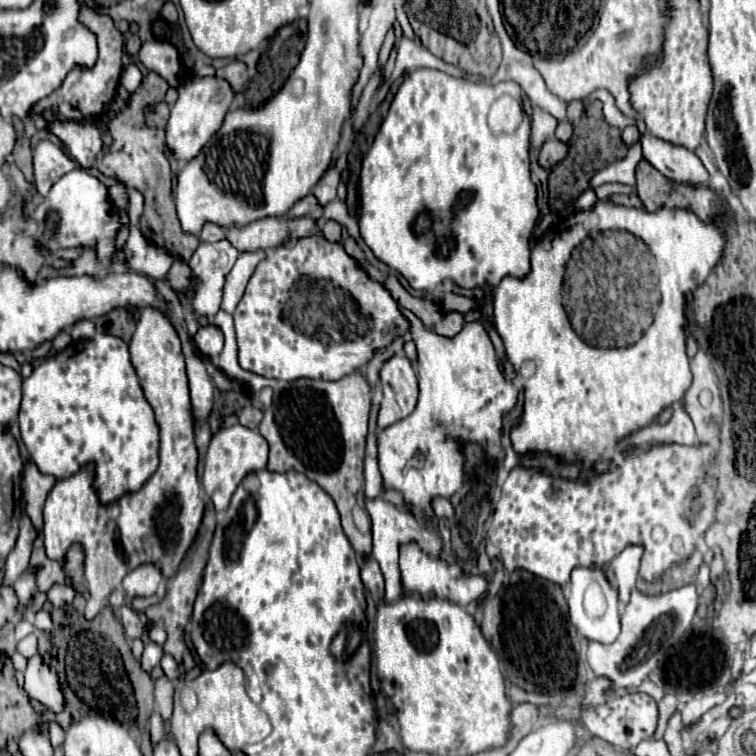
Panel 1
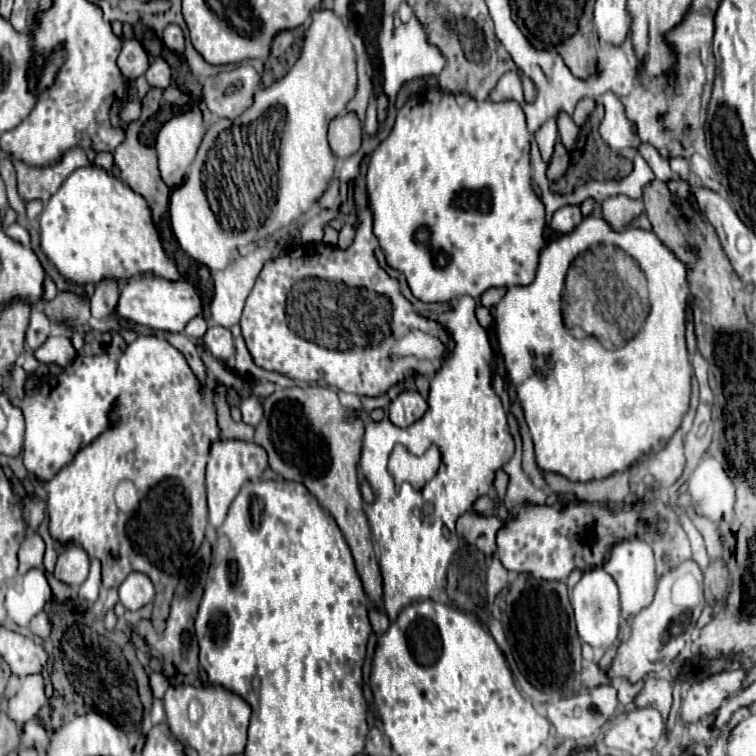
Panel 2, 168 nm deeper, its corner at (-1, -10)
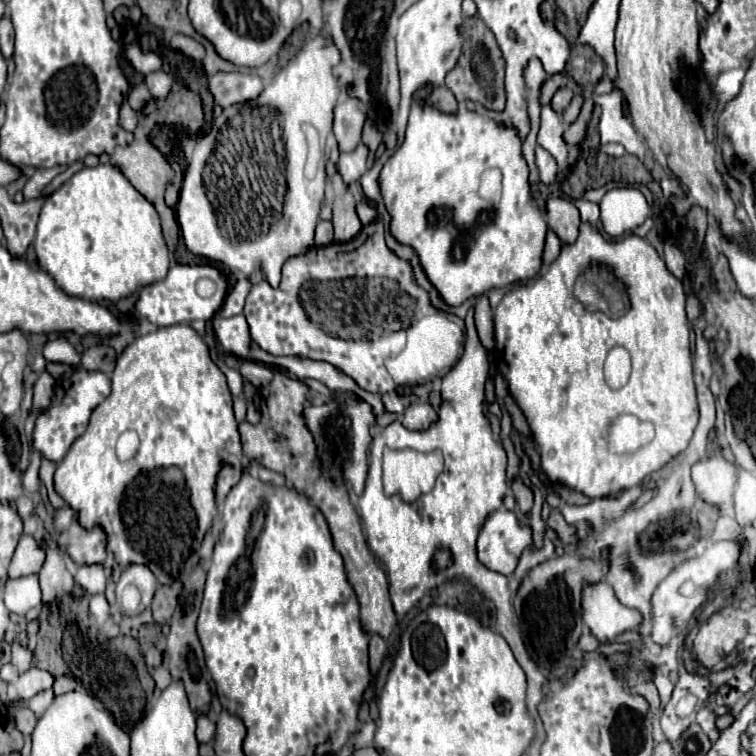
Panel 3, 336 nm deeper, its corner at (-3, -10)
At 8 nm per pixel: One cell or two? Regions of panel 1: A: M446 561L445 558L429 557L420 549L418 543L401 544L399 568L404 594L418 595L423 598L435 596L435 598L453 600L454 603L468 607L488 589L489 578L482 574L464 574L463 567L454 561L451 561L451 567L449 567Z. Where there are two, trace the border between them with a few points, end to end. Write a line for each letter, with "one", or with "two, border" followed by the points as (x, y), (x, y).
A: one

